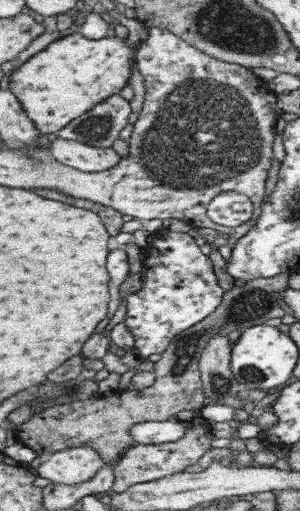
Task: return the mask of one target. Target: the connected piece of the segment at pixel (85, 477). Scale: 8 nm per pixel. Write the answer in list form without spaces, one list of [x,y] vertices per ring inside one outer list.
[[[88,445],[57,451],[40,464],[36,473],[41,478],[68,485],[88,483],[106,465],[102,455]]]

